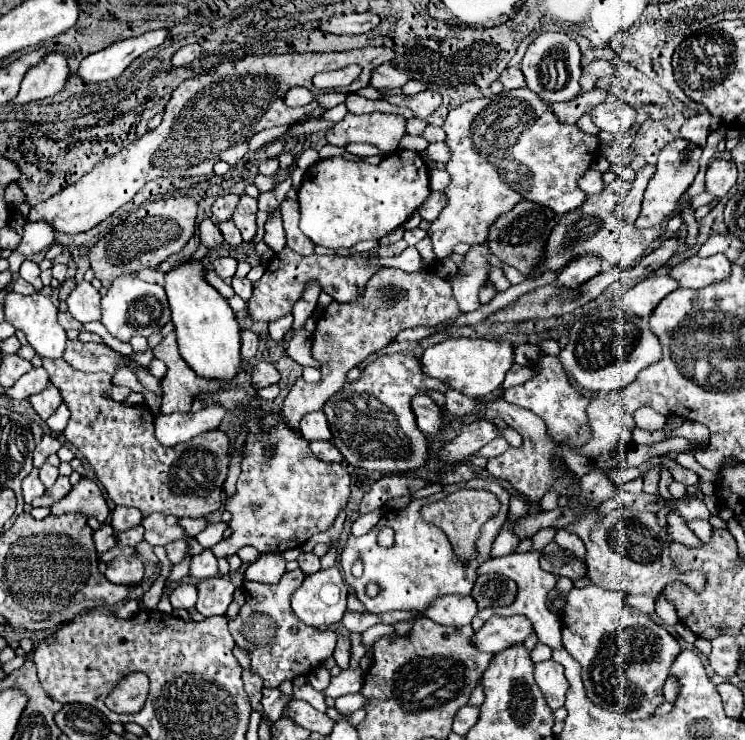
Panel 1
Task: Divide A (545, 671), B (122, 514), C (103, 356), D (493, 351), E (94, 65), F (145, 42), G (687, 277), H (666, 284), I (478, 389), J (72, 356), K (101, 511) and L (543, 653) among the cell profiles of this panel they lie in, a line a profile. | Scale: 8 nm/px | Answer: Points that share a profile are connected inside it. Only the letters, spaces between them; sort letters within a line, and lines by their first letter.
A
B
C J
D I
E F
G
H
K
L

